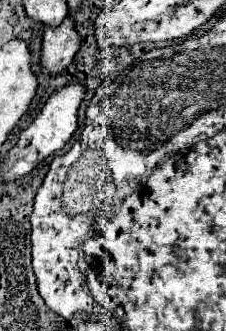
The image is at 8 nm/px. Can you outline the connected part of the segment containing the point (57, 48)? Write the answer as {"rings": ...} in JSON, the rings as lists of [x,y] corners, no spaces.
{"rings":[[[66,17],[58,27],[44,27],[42,37],[42,67],[50,69],[54,75],[62,73],[80,49],[80,35],[76,31],[74,19]]]}

